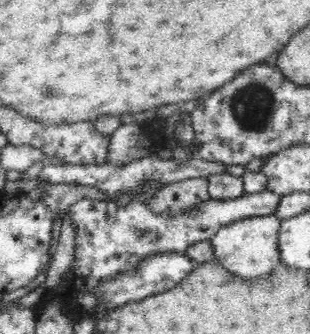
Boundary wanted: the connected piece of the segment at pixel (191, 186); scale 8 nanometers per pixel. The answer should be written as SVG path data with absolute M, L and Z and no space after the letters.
M200 177L164 186L146 202L146 205L154 213L166 213L167 217L171 217L174 213L190 210L210 198L208 181Z

